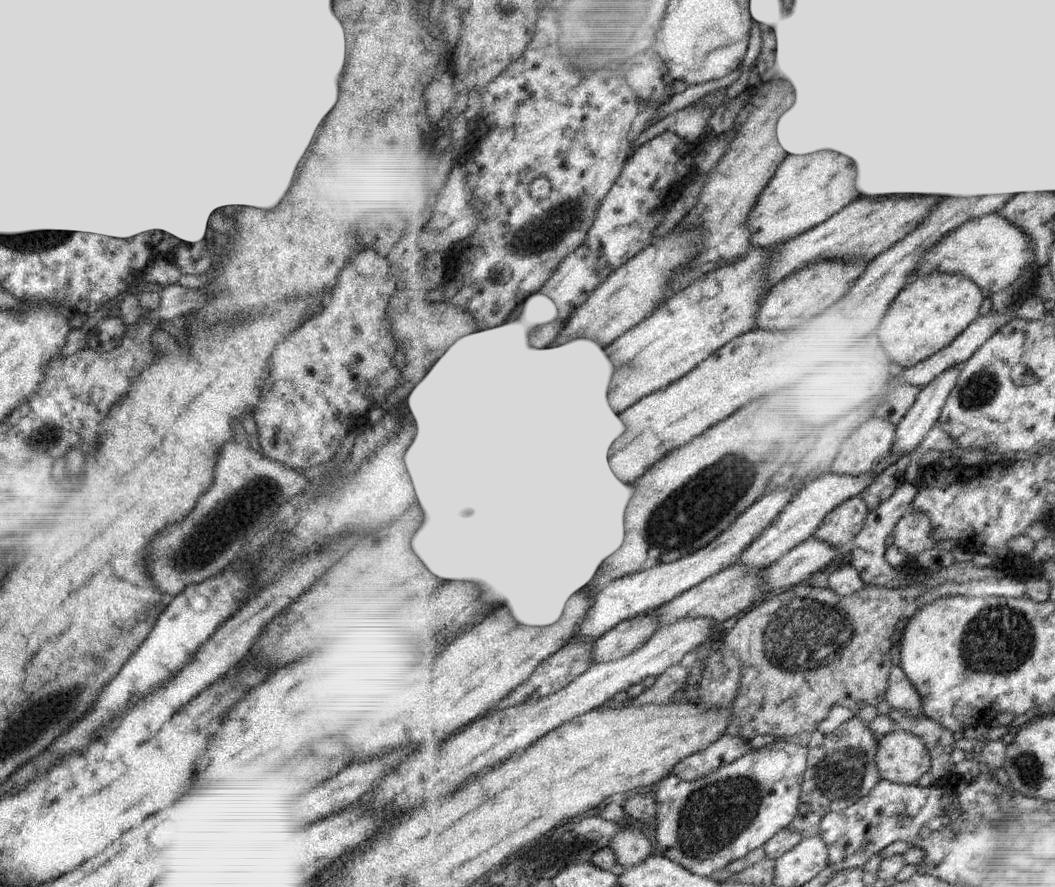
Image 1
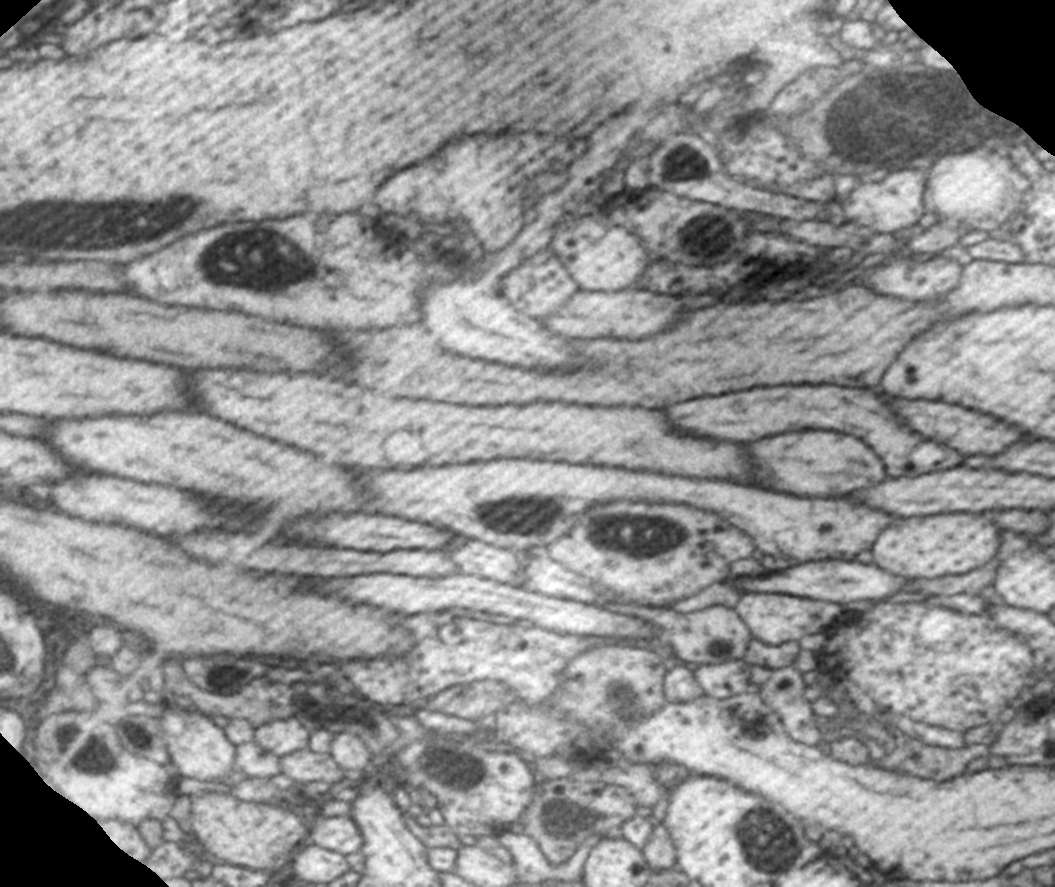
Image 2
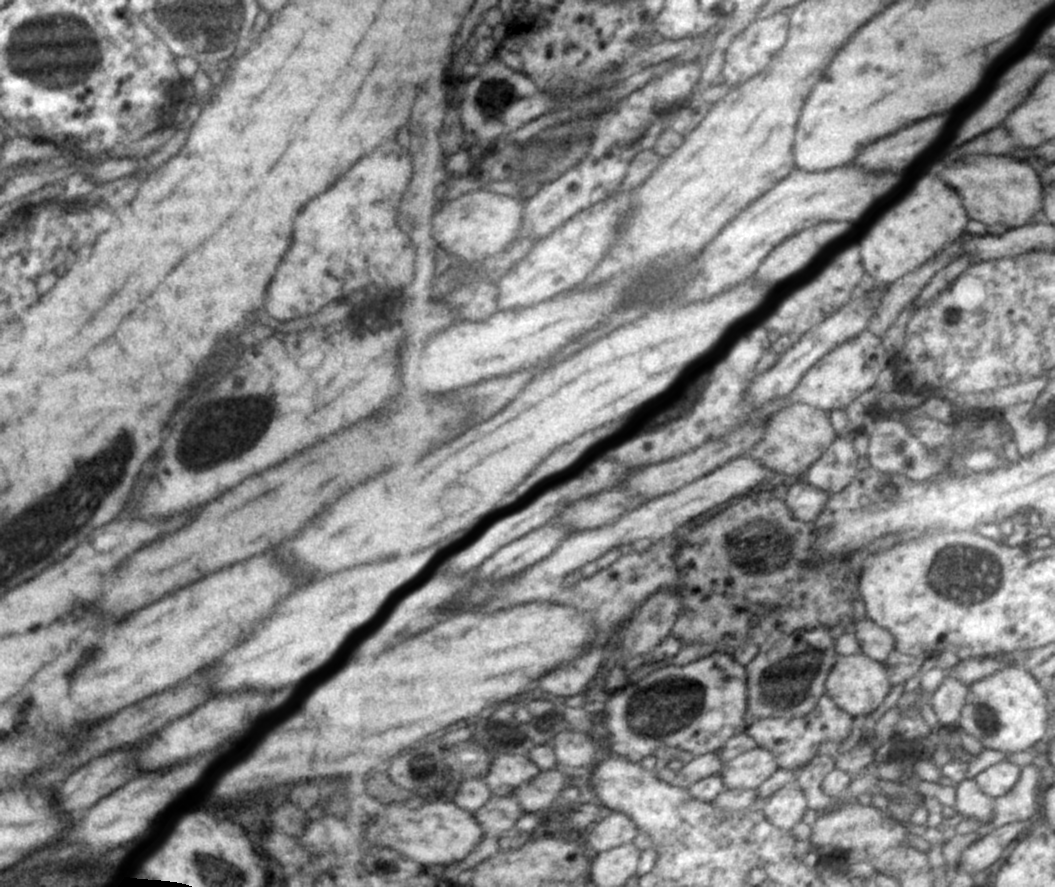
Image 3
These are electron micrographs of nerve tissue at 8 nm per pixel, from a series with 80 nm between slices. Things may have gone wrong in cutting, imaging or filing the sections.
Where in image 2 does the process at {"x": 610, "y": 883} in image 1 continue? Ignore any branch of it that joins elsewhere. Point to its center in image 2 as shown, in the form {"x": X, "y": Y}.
{"x": 281, "y": 738}

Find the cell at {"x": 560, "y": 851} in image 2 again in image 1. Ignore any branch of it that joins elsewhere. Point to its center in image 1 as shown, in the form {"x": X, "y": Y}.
{"x": 844, "y": 769}

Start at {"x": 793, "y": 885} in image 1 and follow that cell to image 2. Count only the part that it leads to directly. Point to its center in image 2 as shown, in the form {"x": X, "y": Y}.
{"x": 481, "y": 870}

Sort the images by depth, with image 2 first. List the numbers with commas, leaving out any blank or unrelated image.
2, 3, 1

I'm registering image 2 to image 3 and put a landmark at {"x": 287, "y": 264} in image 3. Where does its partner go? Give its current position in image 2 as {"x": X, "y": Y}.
{"x": 412, "y": 167}

